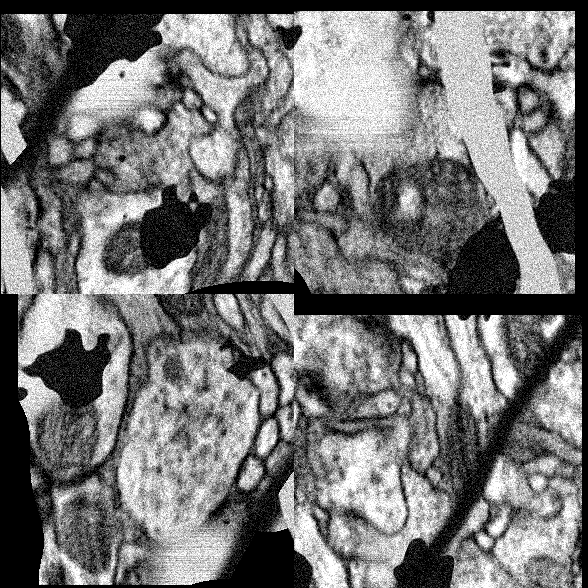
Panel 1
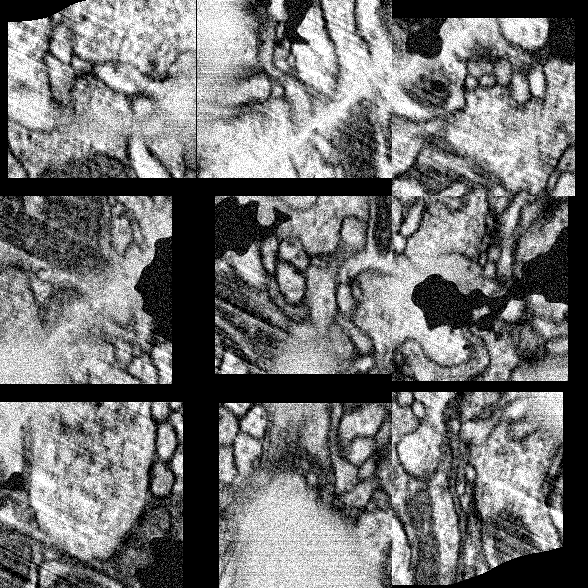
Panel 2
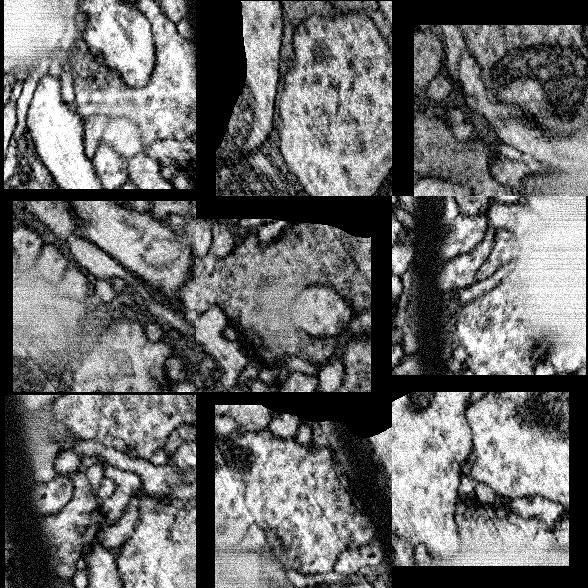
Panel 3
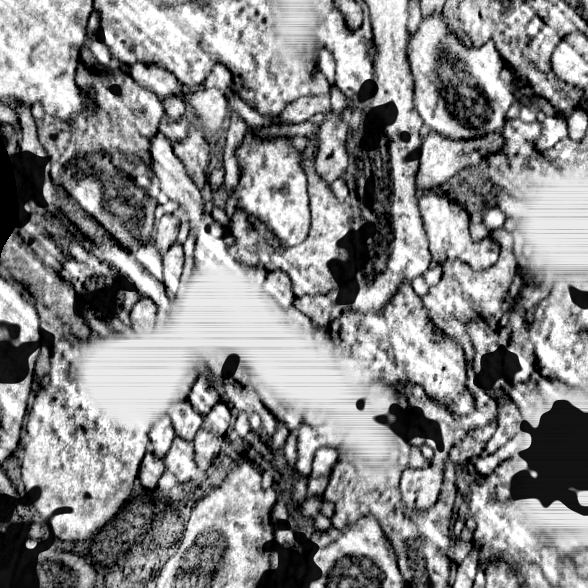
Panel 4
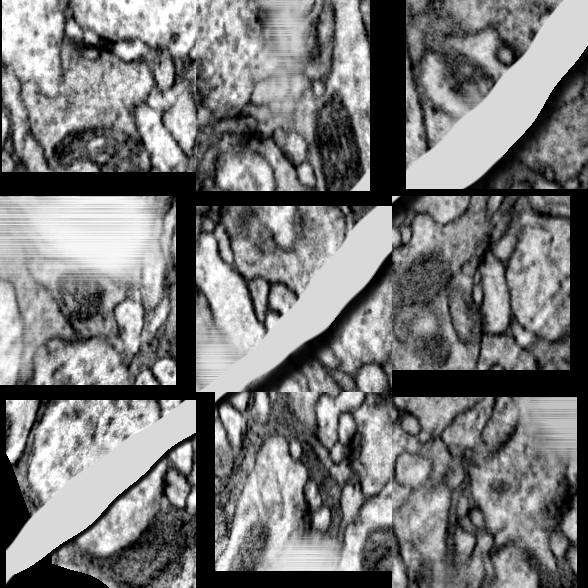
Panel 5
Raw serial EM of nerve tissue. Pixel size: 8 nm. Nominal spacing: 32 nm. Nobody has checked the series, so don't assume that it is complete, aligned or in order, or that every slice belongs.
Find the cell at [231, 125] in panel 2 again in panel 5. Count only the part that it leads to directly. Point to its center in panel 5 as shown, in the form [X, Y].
[251, 180]

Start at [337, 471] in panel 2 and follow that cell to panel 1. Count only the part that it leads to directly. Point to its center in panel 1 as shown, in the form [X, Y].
[60, 149]

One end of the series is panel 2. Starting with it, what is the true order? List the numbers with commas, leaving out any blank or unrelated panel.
2, 1, 4, 3, 5

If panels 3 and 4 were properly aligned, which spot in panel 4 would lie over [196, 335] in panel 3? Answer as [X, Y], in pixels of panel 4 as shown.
[471, 71]

